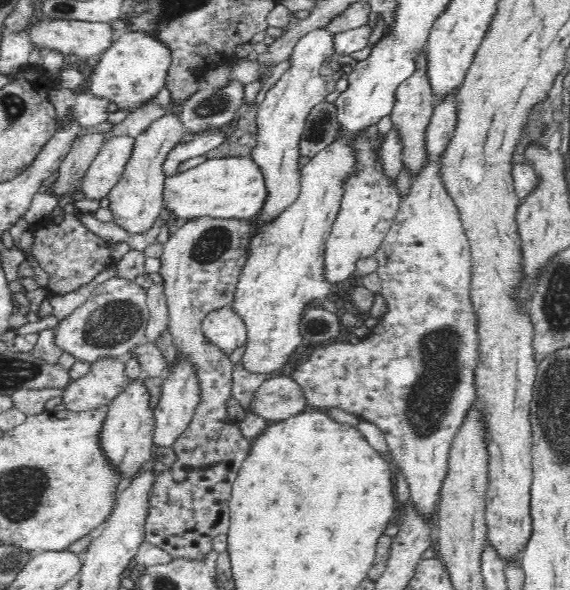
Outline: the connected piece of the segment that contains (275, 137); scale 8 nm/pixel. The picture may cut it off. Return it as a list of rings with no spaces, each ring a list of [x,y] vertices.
[[[322,28],[311,30],[301,37],[289,56],[289,69],[279,76],[279,80],[265,92],[263,102],[256,106],[255,146],[249,150],[248,156],[259,167],[265,185],[265,200],[257,216],[250,220],[254,236],[263,228],[273,225],[301,192],[297,160],[300,157],[301,136],[304,134],[304,118],[315,103],[336,91],[337,76],[325,76],[320,70],[335,55],[331,37],[332,34]]]

